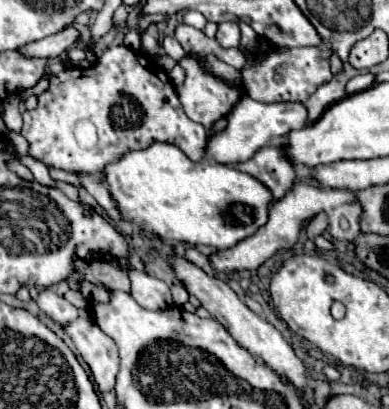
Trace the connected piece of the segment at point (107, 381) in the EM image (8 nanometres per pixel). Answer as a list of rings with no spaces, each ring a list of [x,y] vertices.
[[[83,317],[75,319],[65,333],[73,339],[79,355],[89,365],[91,375],[101,393],[107,393],[115,387],[115,377],[119,371],[119,351],[115,341],[105,335],[93,321]]]

